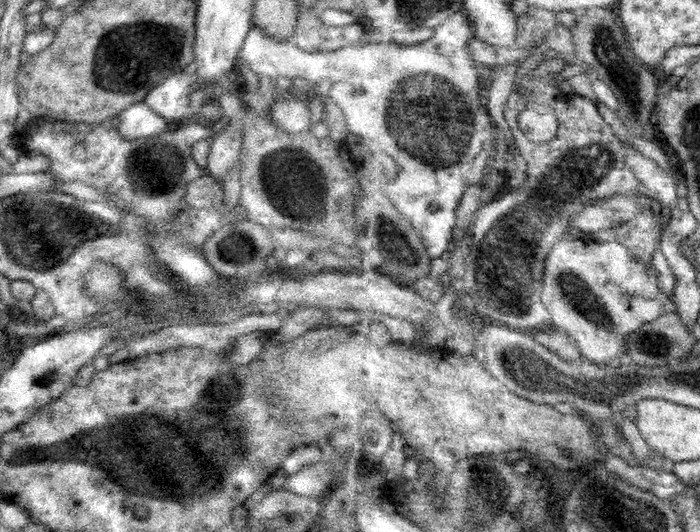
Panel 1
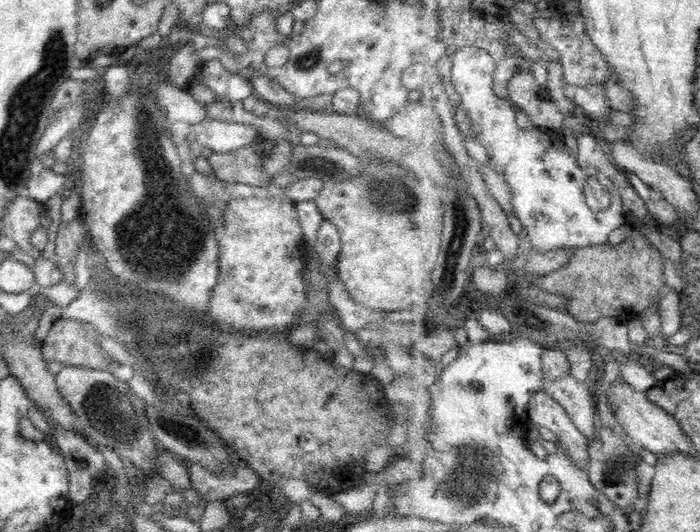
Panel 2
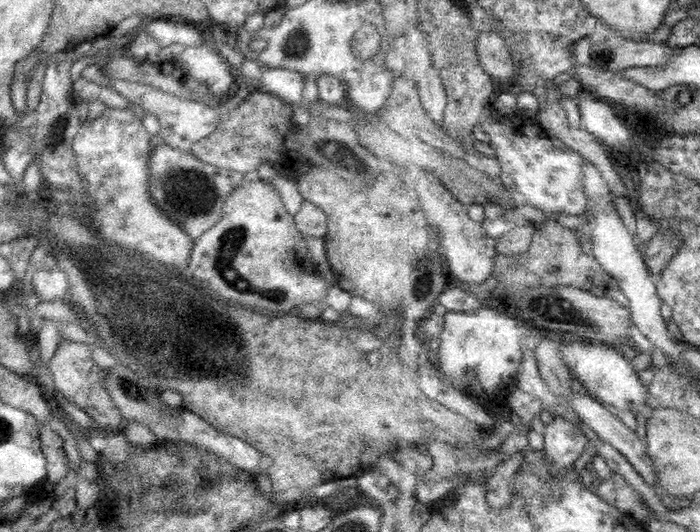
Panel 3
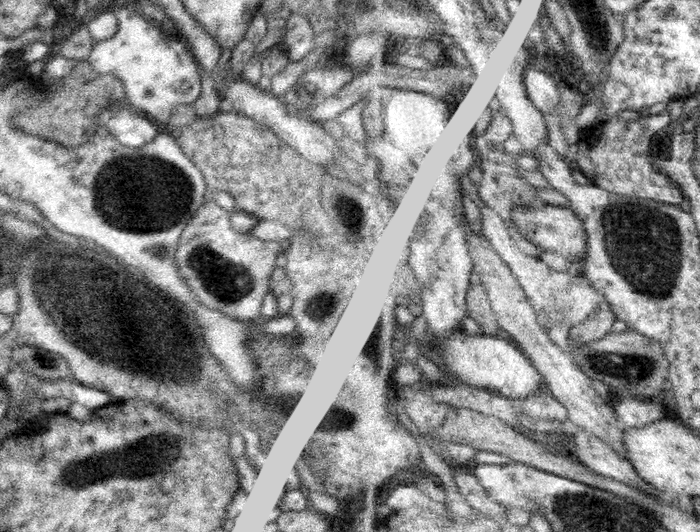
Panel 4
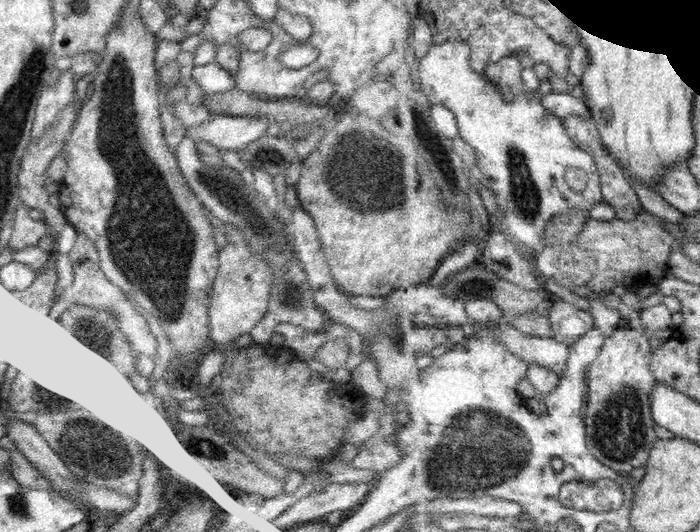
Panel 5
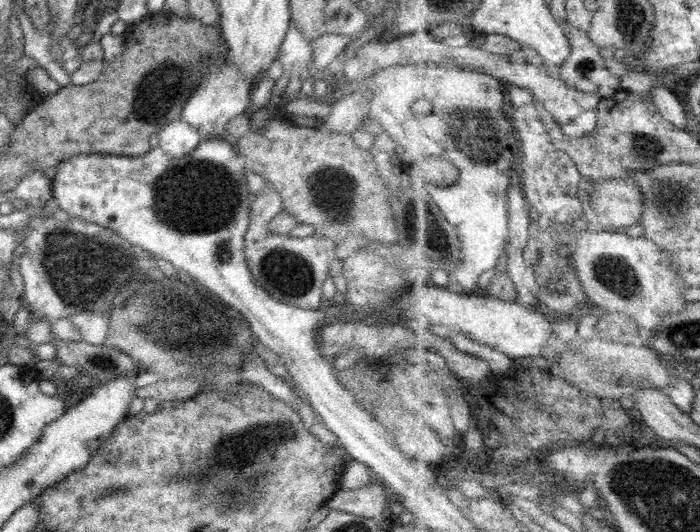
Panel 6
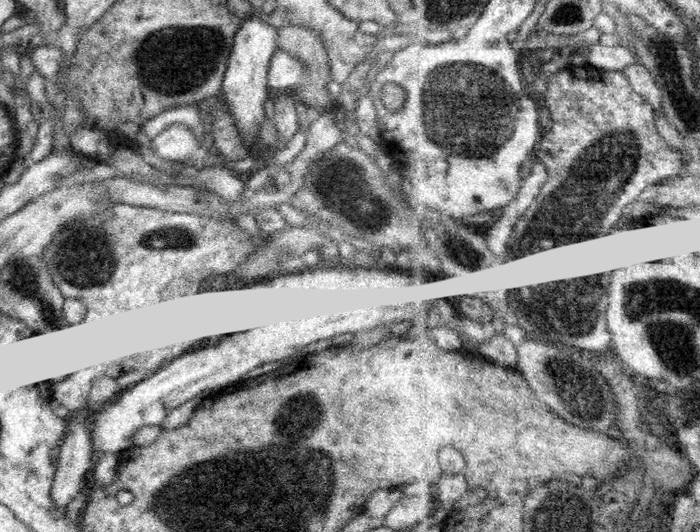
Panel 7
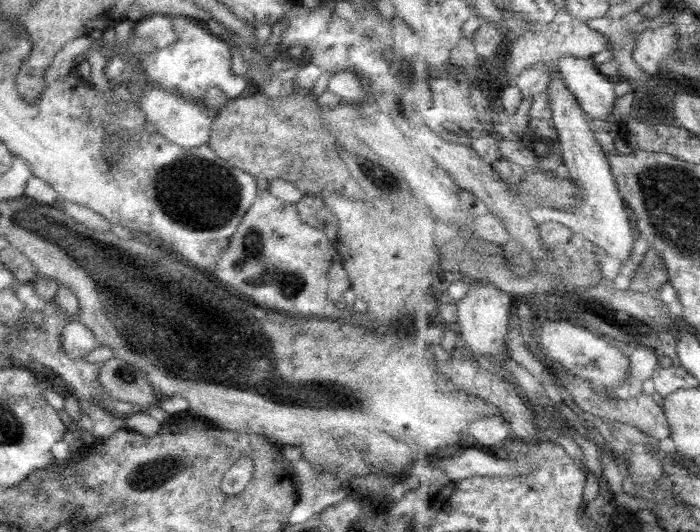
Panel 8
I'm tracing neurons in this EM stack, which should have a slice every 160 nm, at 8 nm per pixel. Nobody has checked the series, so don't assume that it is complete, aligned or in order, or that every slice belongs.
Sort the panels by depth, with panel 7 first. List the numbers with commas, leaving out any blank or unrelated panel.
7, 1, 6, 4, 8, 3, 2, 5

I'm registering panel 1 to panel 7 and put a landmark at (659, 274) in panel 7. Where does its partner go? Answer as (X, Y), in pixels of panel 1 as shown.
(605, 264)

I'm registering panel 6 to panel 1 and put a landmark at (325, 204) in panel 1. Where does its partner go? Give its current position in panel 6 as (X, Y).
(372, 218)

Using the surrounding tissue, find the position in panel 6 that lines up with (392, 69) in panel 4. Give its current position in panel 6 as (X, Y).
(436, 54)

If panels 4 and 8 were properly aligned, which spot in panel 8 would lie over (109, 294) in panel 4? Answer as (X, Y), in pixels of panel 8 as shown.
(178, 300)

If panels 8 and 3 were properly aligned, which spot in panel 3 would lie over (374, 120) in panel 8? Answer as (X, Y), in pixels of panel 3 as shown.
(364, 124)

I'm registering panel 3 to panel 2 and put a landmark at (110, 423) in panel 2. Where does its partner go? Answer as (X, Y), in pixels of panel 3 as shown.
(102, 409)

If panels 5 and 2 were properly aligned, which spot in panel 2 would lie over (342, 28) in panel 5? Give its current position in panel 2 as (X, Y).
(369, 37)

